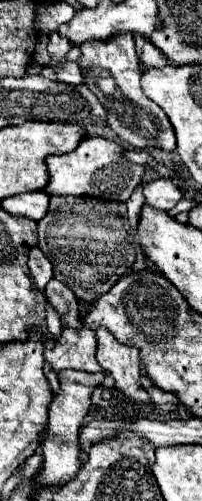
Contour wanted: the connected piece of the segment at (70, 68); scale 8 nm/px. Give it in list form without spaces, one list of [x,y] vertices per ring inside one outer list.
[[[51,62],[51,66],[55,68],[59,82],[75,84],[75,86],[77,86],[77,84],[83,84],[83,74],[81,74],[81,68],[79,68],[77,62],[67,62],[65,66],[55,66],[55,64]]]

